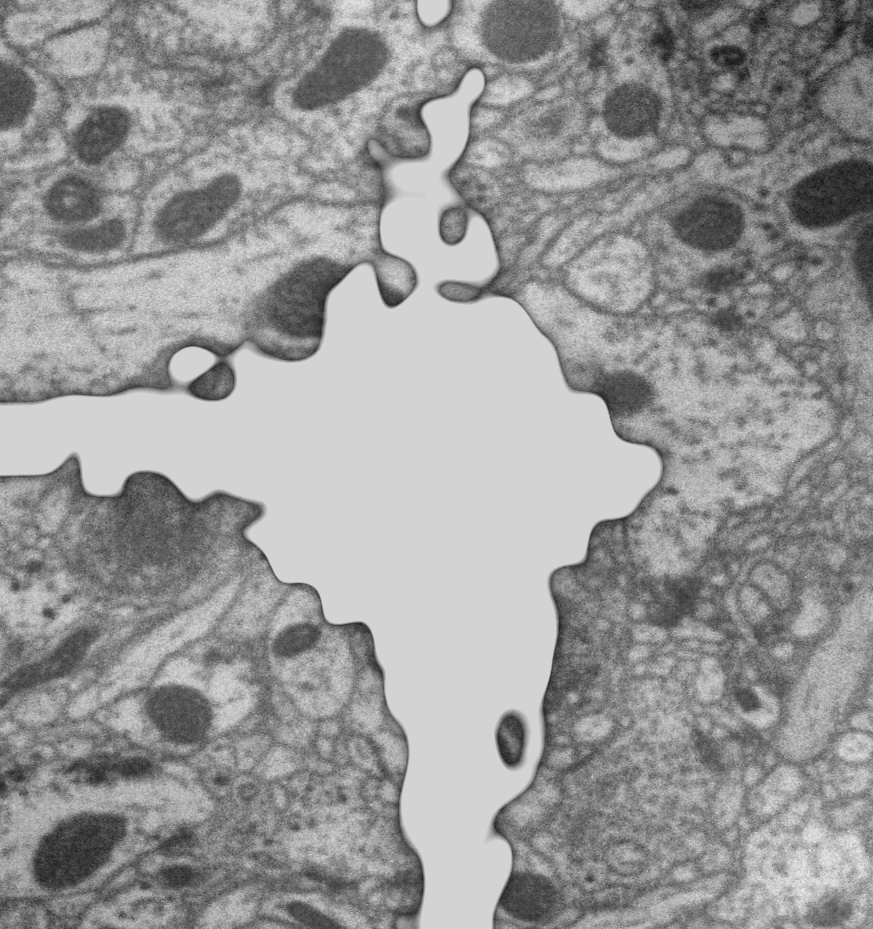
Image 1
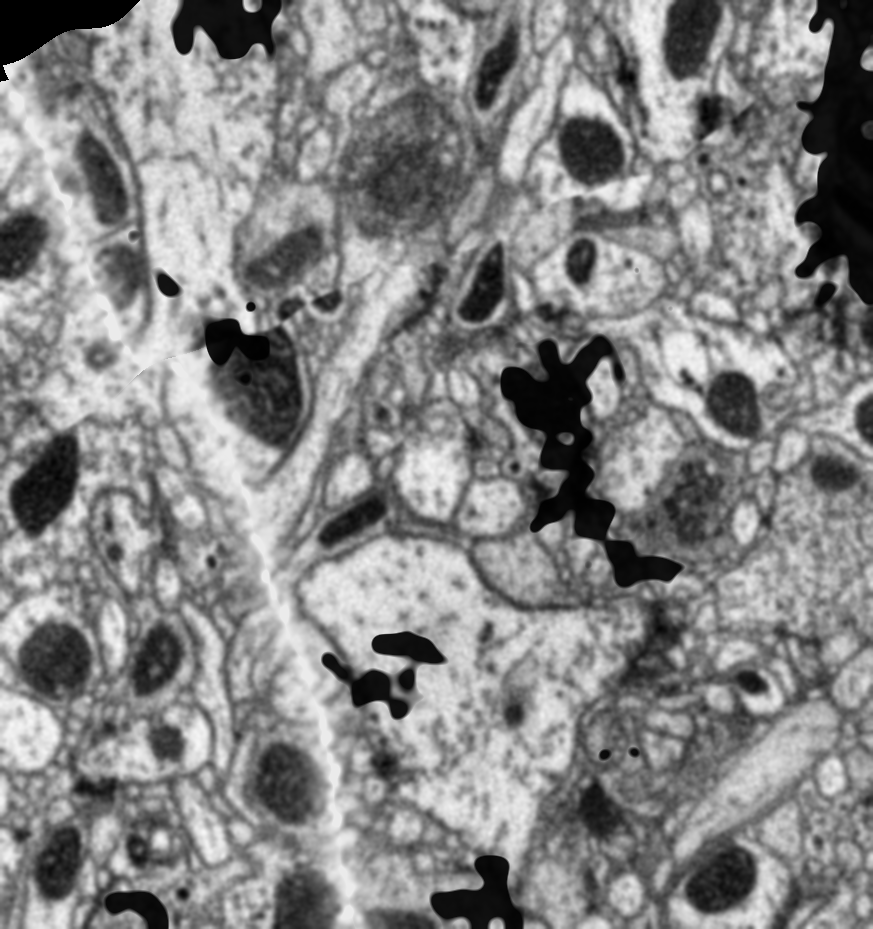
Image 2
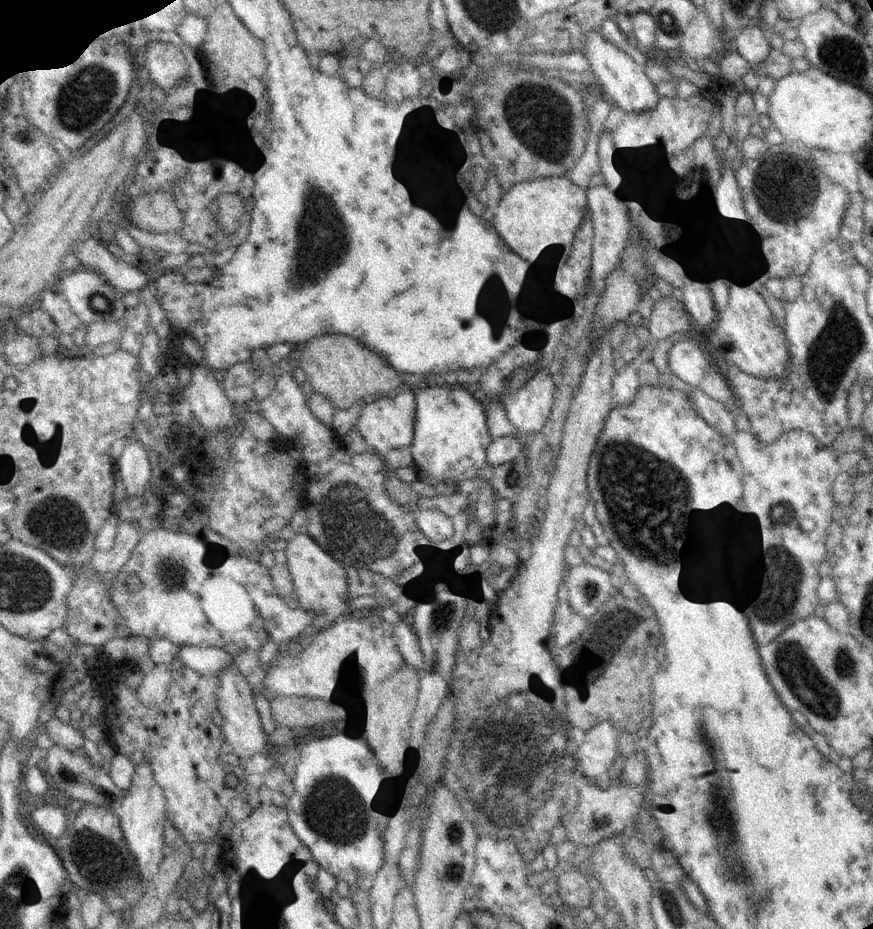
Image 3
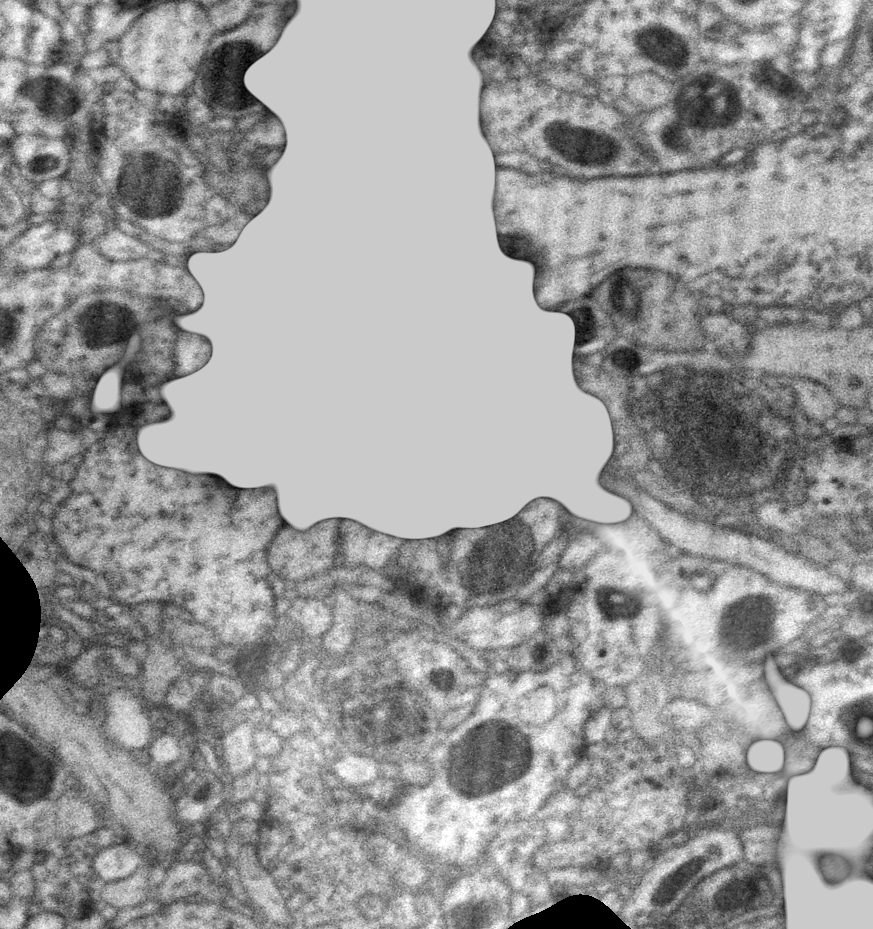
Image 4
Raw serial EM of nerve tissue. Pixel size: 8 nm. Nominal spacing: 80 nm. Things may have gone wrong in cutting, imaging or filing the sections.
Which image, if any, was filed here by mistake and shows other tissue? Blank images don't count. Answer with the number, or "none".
none

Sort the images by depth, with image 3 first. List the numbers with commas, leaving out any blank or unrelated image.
3, 2, 1, 4

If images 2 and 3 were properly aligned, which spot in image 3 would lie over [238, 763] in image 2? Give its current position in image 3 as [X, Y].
[586, 126]

